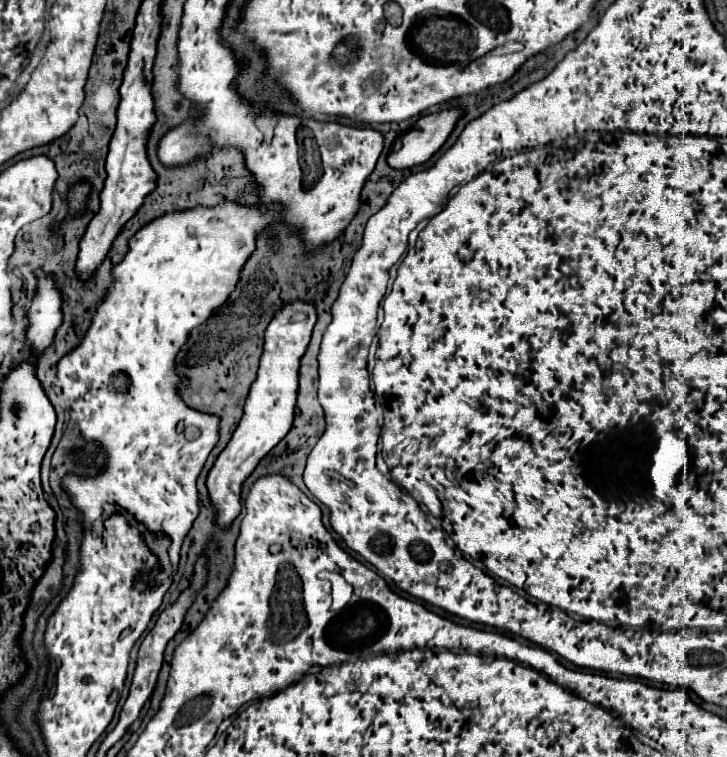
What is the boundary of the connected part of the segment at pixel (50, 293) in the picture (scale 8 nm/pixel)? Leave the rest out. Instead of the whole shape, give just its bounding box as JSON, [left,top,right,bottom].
[28,272,62,355]

